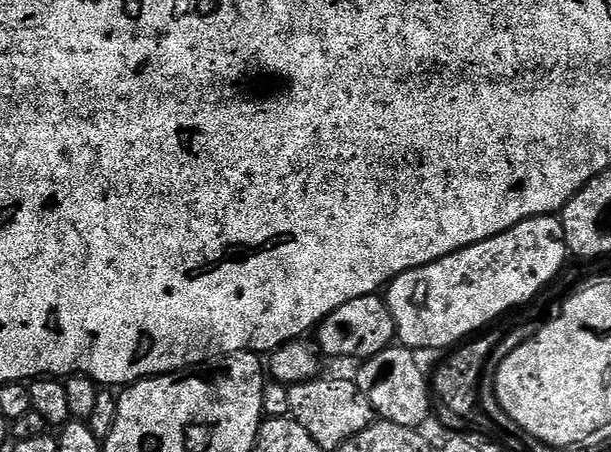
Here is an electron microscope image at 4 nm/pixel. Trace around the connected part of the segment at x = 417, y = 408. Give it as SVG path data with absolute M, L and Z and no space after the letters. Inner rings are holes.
M394 345L388 347L383 353L379 353L374 359L366 359L360 364L361 372L355 375L355 382L364 391L365 396L371 401L374 412L380 418L391 421L395 425L407 425L420 428L421 423L429 419L429 399L431 403L431 383L427 378L427 371L421 368L421 363L410 348Z

